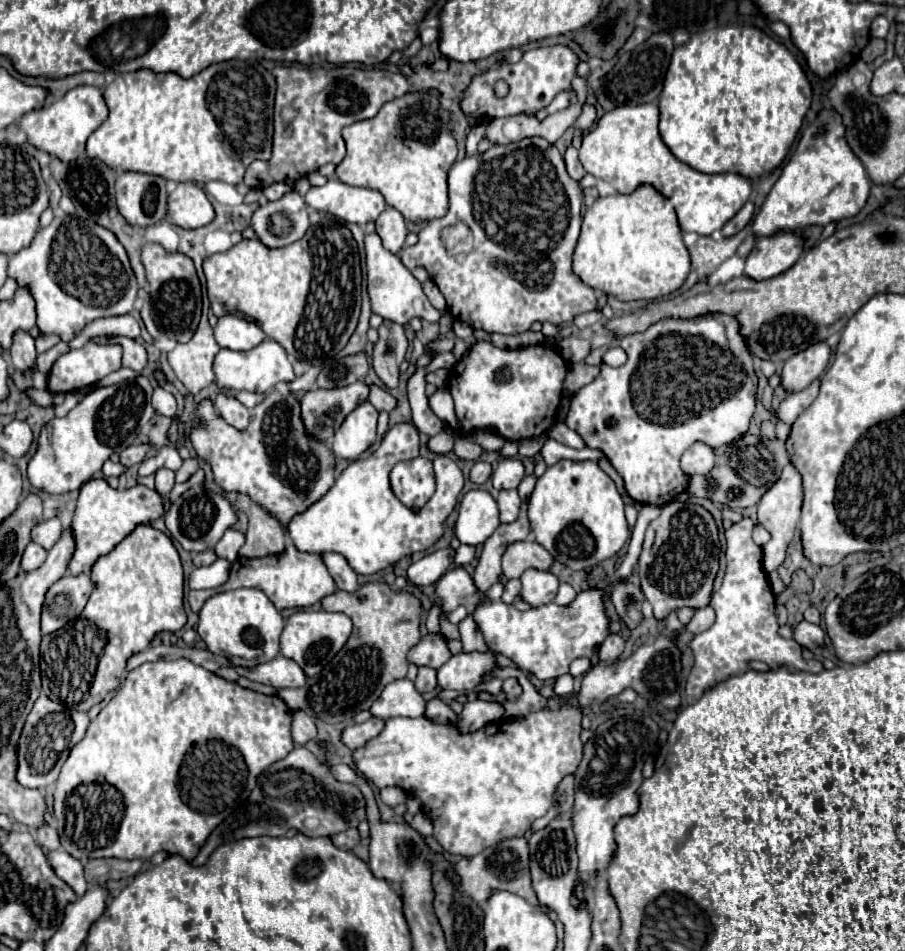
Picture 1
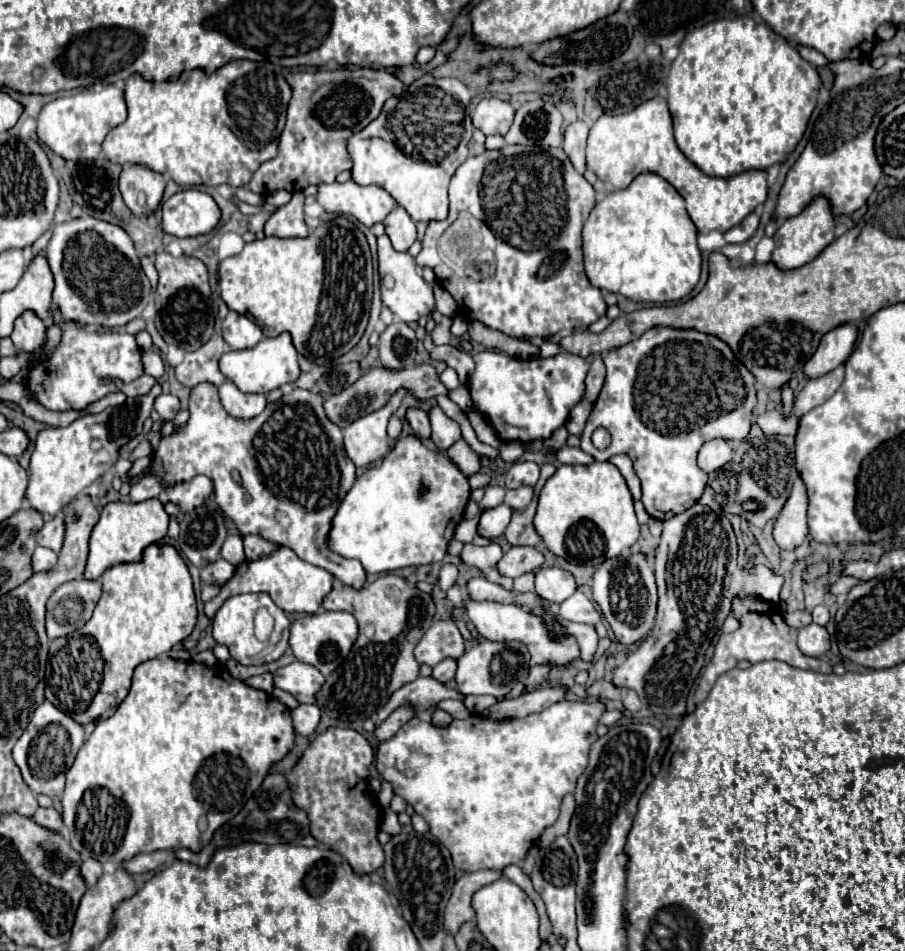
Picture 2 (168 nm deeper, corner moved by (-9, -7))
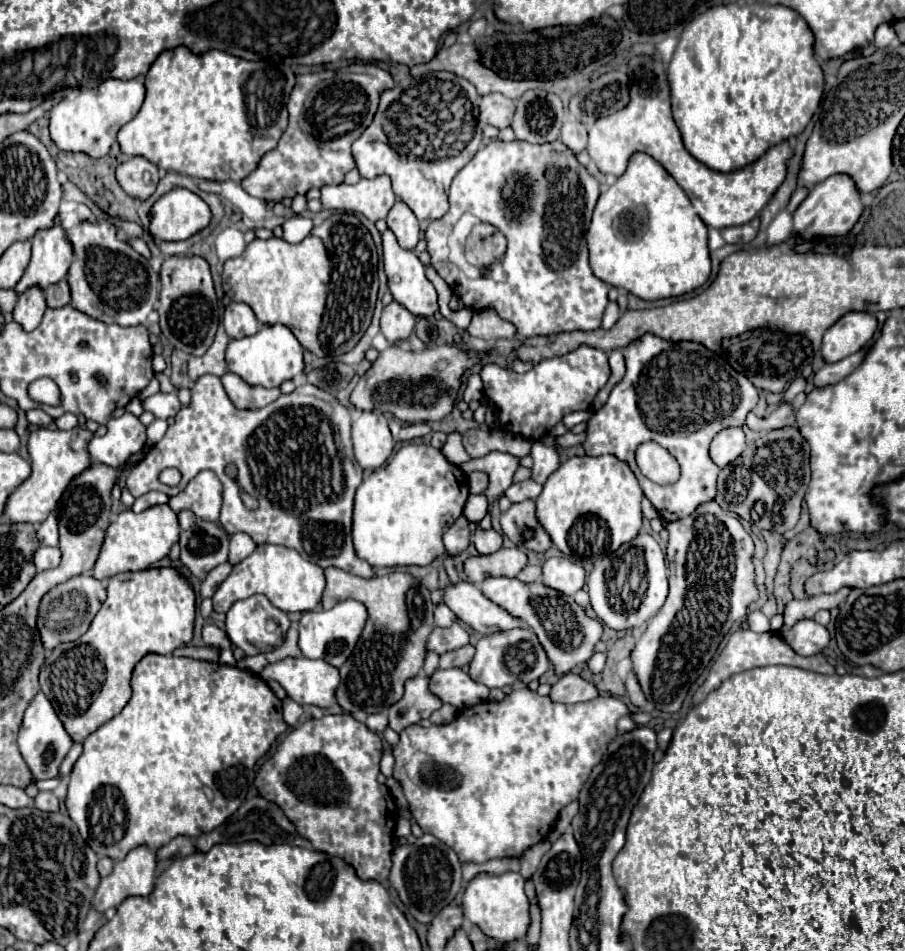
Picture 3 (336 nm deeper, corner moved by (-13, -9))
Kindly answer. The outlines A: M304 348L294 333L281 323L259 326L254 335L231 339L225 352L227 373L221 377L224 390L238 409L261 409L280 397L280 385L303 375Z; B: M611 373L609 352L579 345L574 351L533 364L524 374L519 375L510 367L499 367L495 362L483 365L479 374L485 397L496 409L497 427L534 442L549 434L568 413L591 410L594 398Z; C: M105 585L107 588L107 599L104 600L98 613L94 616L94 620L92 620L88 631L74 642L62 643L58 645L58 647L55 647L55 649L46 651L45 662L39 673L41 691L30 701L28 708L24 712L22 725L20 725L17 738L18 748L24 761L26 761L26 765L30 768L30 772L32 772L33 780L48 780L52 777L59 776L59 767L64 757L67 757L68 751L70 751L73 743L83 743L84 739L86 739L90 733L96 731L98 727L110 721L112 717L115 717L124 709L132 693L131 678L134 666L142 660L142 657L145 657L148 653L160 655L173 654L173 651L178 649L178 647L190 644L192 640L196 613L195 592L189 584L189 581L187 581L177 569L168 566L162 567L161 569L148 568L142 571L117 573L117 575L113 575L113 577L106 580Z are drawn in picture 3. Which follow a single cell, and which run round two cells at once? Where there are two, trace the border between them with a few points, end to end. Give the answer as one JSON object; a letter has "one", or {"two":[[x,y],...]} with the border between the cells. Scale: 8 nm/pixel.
{"A":{"two":[[227,370],[235,372],[249,384],[266,387],[276,386],[278,388]]},"B":"one","C":{"two":[[41,690],[51,703],[55,714],[73,742]]}}

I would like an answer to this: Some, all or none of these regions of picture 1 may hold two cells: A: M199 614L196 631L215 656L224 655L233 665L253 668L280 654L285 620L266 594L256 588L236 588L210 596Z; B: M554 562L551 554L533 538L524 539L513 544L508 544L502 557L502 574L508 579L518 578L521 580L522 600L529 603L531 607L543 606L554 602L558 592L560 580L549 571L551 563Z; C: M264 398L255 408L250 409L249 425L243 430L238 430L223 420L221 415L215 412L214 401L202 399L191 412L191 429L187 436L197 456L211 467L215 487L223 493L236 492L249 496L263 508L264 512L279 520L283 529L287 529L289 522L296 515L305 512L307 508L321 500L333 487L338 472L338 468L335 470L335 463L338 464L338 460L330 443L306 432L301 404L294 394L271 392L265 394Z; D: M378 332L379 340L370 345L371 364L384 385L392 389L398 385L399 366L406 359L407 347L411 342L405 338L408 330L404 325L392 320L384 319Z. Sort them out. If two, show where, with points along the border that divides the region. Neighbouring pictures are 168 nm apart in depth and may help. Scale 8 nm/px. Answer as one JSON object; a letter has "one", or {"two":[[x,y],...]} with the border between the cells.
{"A":"one","B":{"two":[[548,570],[529,567],[520,578]]},"C":"one","D":"one"}

